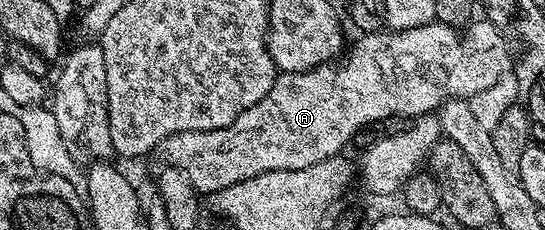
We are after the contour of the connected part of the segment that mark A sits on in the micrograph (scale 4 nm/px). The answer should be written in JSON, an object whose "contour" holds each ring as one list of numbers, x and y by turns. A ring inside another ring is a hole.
{"contour":[[438,21,426,23,424,27,414,27,405,31,392,31,390,29,380,29,370,33,360,34,359,40,355,43,355,48,342,61,332,62,330,65,315,67,312,71,289,71,278,76,275,84,252,107,246,108,236,118,235,121,227,128,209,129,208,131,199,132,179,132,176,135,170,135,163,140,157,147,158,153,163,154,163,159,168,168,180,171,182,175,191,183,200,196,214,196,216,191,224,191,233,185,237,185,241,181,249,181,249,177,257,177,261,173,273,173,274,171,300,171,301,169,309,169,313,165,317,165,326,159,334,159,340,154,339,151,346,143,350,144,354,140,355,134,362,131,365,127,382,124,382,119,407,119,418,117,420,115,430,115,436,109,443,106,449,99,466,99,470,100,472,95,481,93,481,89,489,89,489,85,493,85,496,81,501,81,501,77,508,74,513,67,513,55,511,59,511,51,507,48,508,40,503,40,504,32,500,28,495,27,492,23,486,21,472,21,466,27,460,29,458,27,450,27]]}

